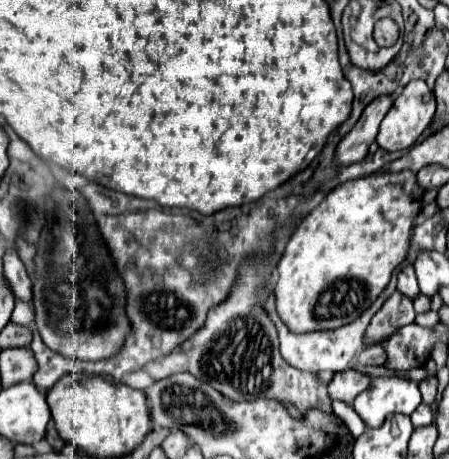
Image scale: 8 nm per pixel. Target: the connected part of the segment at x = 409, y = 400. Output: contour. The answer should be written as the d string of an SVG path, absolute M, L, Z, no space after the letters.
M373 377L371 387L357 395L355 411L367 427L381 427L387 415L411 415L419 403L417 383L401 377Z

